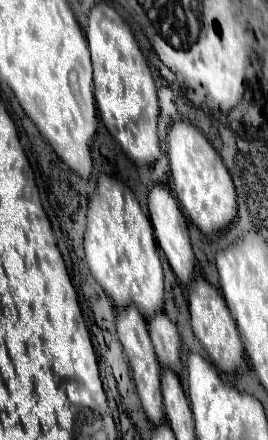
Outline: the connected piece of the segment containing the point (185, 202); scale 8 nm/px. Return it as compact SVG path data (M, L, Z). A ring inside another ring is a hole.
M177 121L169 131L169 165L173 189L179 205L183 207L189 221L205 235L213 235L225 229L237 215L237 195L233 187L233 179L223 165L219 153L211 147L205 135L187 121Z

